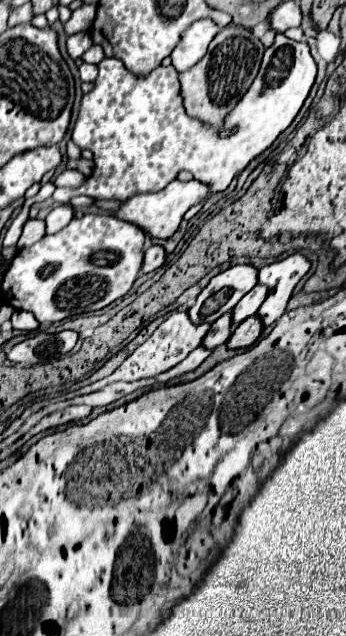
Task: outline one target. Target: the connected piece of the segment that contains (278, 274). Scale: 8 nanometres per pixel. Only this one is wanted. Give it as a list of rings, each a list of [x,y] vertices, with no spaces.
[[[294,253],[258,271],[258,283],[268,287],[268,297],[264,299],[258,311],[264,327],[270,327],[284,313],[294,287],[308,273],[308,269],[308,259],[300,253]]]

